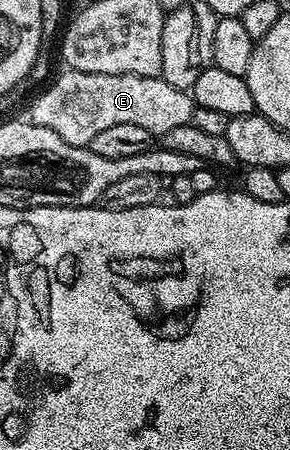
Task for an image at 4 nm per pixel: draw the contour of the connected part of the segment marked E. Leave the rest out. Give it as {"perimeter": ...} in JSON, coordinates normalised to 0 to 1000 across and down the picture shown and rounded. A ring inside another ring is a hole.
{"perimeter":[[[241,153],[221,160],[221,167],[166,202],[148,202],[124,216],[100,264],[110,273],[183,287],[197,304],[238,313],[238,322],[255,327],[303,324],[321,313],[321,304],[348,296],[348,287],[376,287],[386,278],[486,278],[514,287],[528,304],[559,304],[583,296],[583,287],[610,287],[624,278],[662,271],[662,213],[645,202],[583,189],[559,171],[531,176],[469,167],[366,167]]]}

